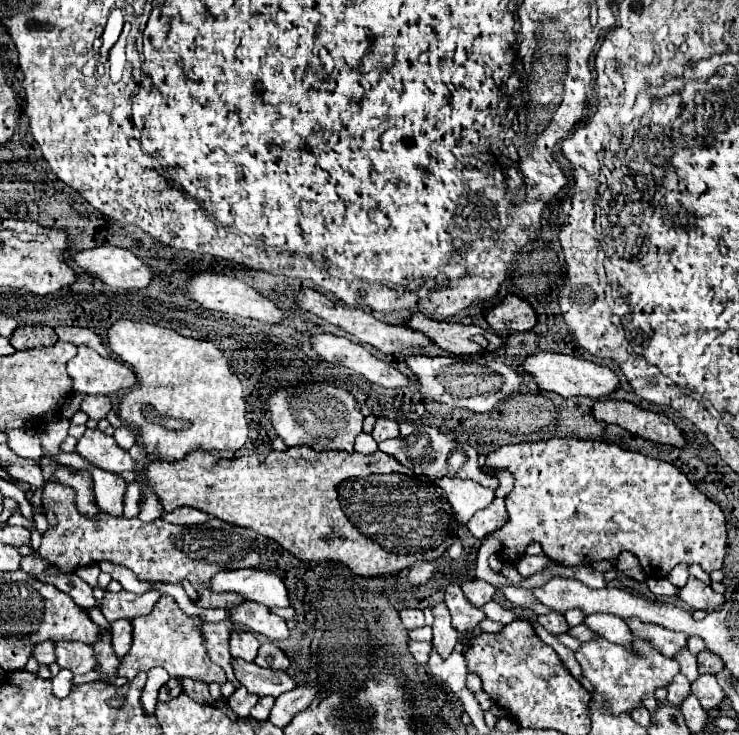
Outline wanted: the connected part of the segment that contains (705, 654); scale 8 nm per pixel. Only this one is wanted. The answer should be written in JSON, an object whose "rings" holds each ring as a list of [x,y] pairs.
{"rings":[[[703,650],[697,656],[697,666],[699,666],[699,674],[717,674],[723,670],[723,660],[717,654]]]}

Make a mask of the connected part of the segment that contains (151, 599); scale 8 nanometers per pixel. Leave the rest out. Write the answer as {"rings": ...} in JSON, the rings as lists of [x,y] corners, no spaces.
{"rings":[[[121,590],[117,594],[105,592],[101,612],[109,622],[119,620],[119,618],[145,616],[153,610],[153,606],[161,600],[161,596],[163,596],[163,592],[159,592],[159,590],[151,590],[147,594],[133,594],[127,590]]]}

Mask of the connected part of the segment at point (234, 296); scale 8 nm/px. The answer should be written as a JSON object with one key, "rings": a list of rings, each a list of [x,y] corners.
{"rings":[[[201,272],[201,274],[191,276],[189,284],[187,284],[187,296],[189,296],[189,300],[201,304],[203,308],[215,310],[215,312],[235,314],[235,316],[241,316],[241,318],[255,318],[255,320],[271,322],[271,324],[285,320],[285,312],[279,310],[271,300],[267,300],[263,294],[255,292],[245,280],[235,278],[235,276],[227,276],[227,274]]]}

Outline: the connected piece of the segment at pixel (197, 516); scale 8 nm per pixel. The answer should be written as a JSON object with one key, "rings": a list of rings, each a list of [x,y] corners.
{"rings":[[[179,508],[173,514],[163,512],[163,520],[171,522],[171,524],[179,524],[179,526],[197,526],[197,524],[207,522],[207,514],[199,512],[199,510],[193,510],[193,508]]]}

